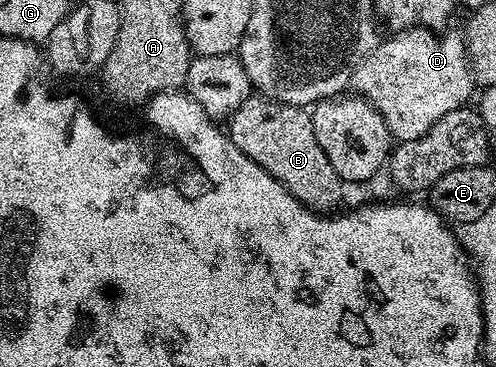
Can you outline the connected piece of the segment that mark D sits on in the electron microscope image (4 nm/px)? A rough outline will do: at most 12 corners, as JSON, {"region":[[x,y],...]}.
{"region":[[403,29],[349,80],[394,142],[462,108],[475,78],[460,32]]}

